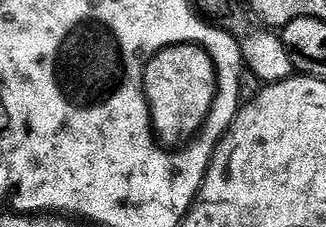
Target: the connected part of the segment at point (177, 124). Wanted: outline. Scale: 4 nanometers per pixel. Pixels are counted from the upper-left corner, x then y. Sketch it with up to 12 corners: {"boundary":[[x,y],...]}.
{"boundary":[[180,43],[144,70],[157,142],[203,130],[219,91],[204,47]]}

